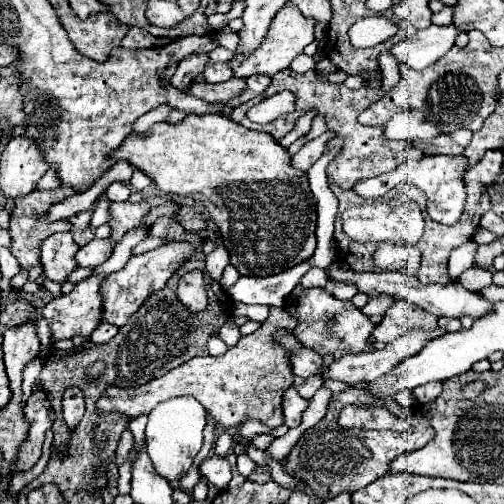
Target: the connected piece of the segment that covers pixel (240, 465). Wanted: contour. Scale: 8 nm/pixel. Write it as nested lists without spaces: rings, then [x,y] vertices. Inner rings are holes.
[[[247,455],[237,456],[237,469],[246,478],[255,469],[256,464]]]

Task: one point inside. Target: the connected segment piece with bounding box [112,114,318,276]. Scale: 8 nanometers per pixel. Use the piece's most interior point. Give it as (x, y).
(263, 207)

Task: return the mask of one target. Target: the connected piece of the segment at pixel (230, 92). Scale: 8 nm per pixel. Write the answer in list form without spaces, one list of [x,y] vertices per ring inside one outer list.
[[[230,78],[222,84],[210,84],[210,82],[194,82],[190,86],[190,94],[206,100],[206,102],[228,102],[236,96],[240,96],[246,90],[246,82],[240,78]]]

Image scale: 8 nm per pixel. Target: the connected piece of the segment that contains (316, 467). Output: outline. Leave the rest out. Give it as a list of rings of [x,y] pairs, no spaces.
[[[348,388],[340,394],[334,394],[328,414],[310,430],[304,432],[304,436],[298,440],[298,444],[292,448],[288,456],[288,464],[284,466],[284,472],[290,476],[296,476],[304,480],[312,492],[318,496],[318,500],[328,500],[338,496],[340,492],[356,492],[376,478],[384,476],[390,468],[390,462],[406,452],[418,450],[426,446],[434,438],[434,430],[428,420],[420,422],[420,430],[412,432],[382,432],[382,430],[366,430],[366,428],[342,428],[338,424],[340,410],[348,404],[362,404],[368,402],[372,396],[366,390]]]

